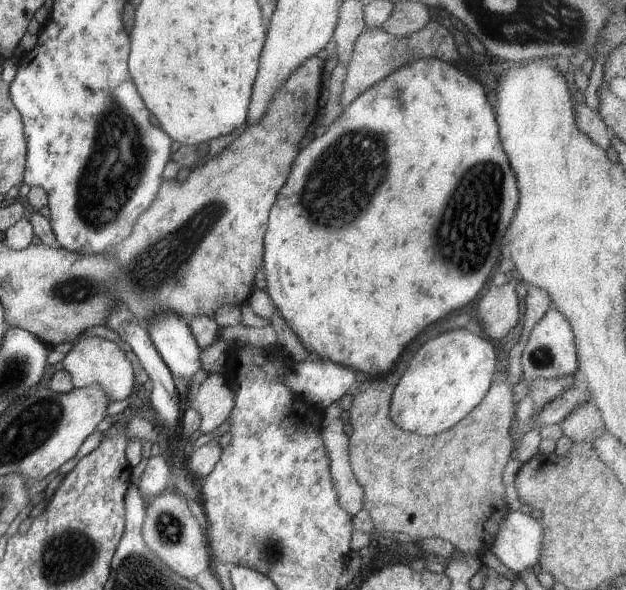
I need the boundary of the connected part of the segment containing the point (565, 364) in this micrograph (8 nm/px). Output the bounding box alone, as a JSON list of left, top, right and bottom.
[521,307,578,383]

